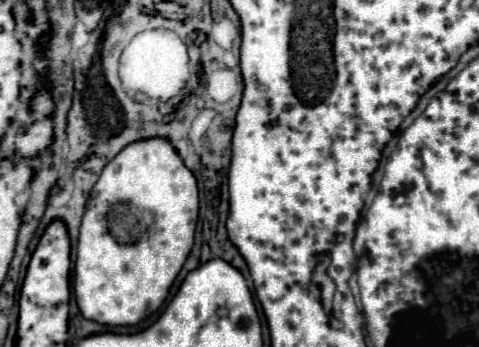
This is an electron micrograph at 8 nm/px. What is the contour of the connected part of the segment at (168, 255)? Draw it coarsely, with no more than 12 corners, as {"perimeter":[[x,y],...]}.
{"perimeter":[[165,138],[91,190],[81,314],[135,326],[191,248],[195,176]]}

